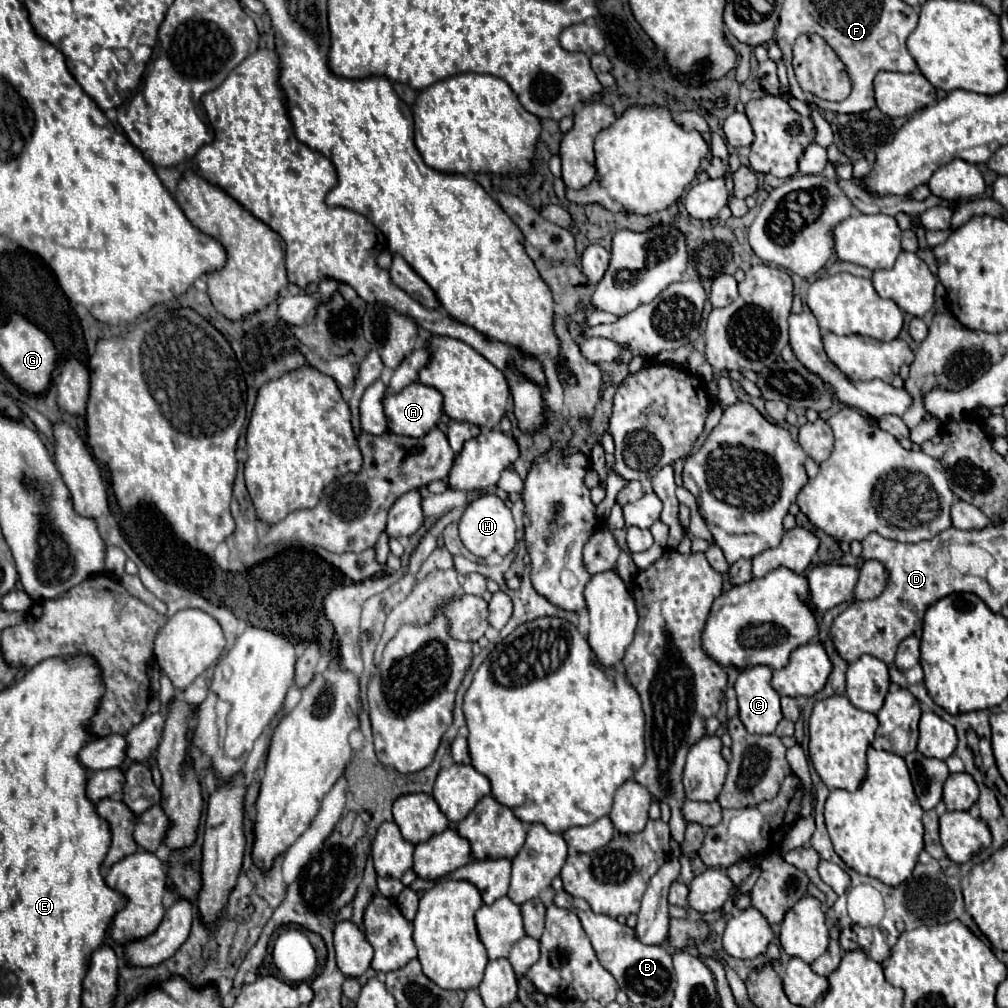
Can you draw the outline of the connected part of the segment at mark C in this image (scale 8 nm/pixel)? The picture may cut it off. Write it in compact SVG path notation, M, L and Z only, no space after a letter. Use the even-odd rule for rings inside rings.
M756 665L750 669L742 669L734 683L738 699L738 717L748 733L774 733L778 721L782 719L780 695L772 689L770 679L770 667Z

